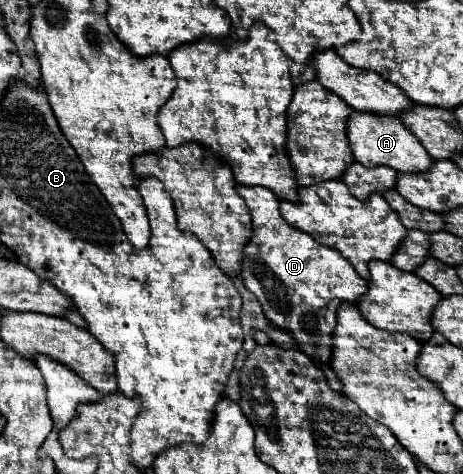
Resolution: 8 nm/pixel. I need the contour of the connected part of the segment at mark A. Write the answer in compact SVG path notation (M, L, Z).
M354 110L348 120L348 138L350 138L350 148L354 152L354 158L366 168L388 166L402 174L418 174L430 170L434 162L430 154L424 150L424 146L418 142L418 138L410 134L410 130L400 122L400 118L370 116Z

